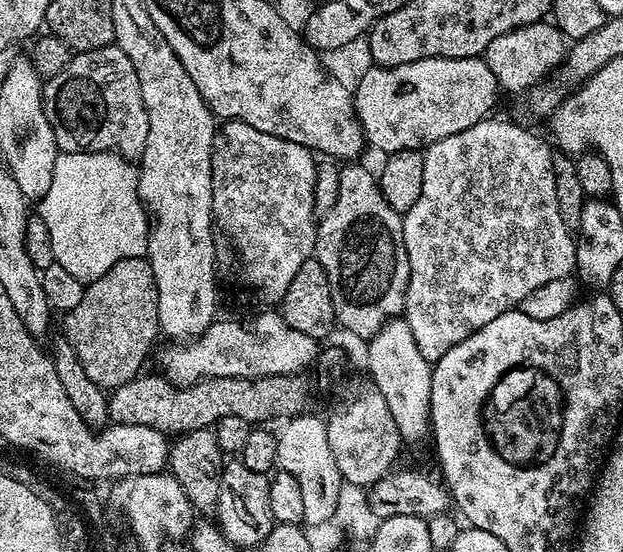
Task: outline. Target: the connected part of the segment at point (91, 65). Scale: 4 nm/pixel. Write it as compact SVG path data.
M114 45L103 49L95 49L94 51L76 52L70 58L67 69L63 69L63 73L55 73L55 77L44 80L43 90L45 92L45 116L47 121L51 121L51 129L55 133L55 141L61 151L116 151L127 160L140 160L141 154L145 152L145 146L147 145L149 122L147 121L147 109L143 105L143 89L139 89L139 77L135 77L135 65L131 65L131 60L127 57L127 53L123 53L123 49L119 49Z

